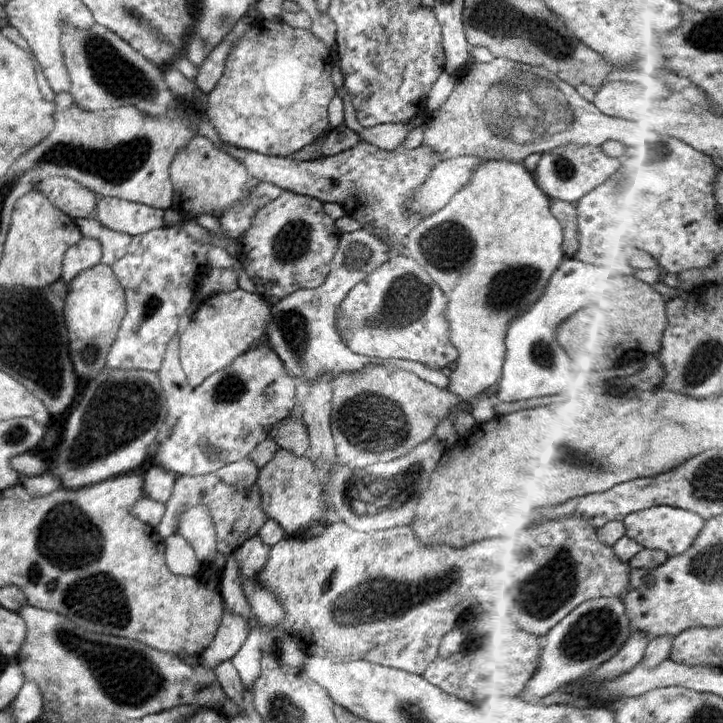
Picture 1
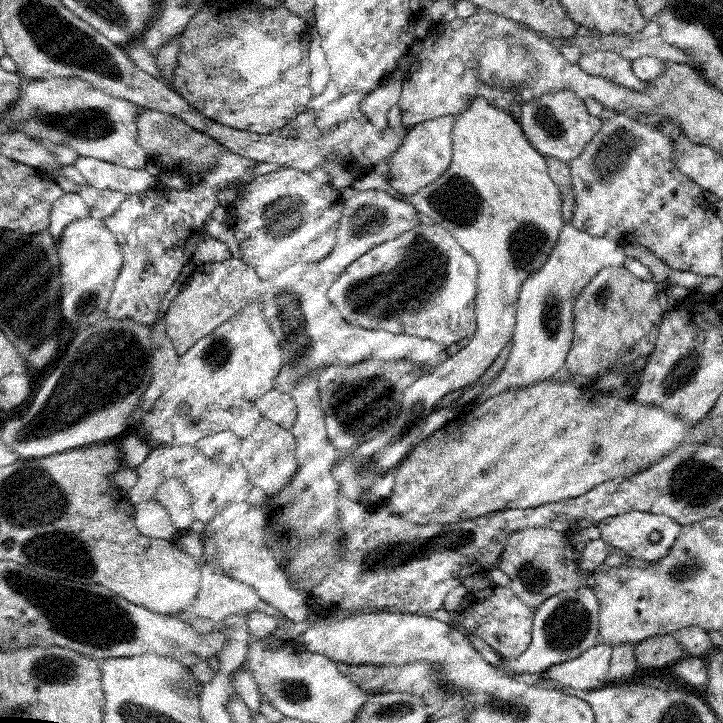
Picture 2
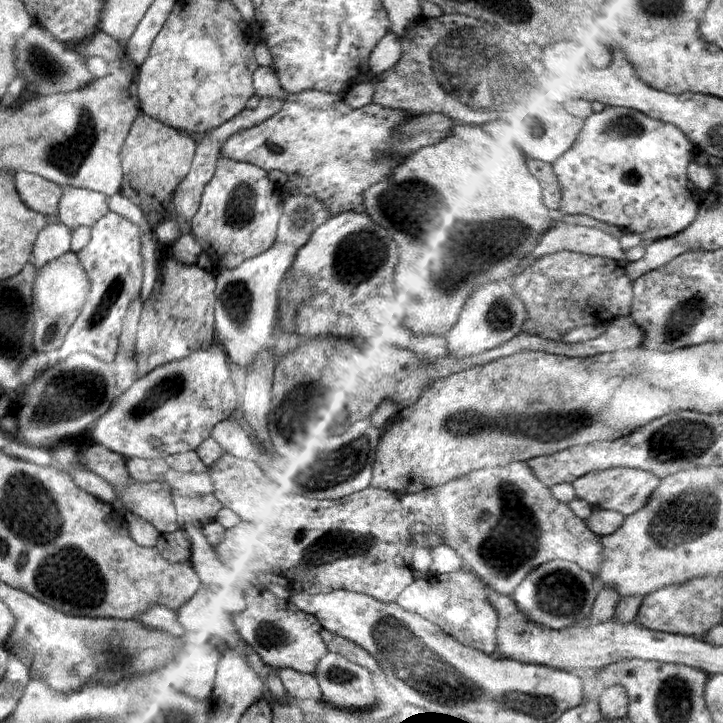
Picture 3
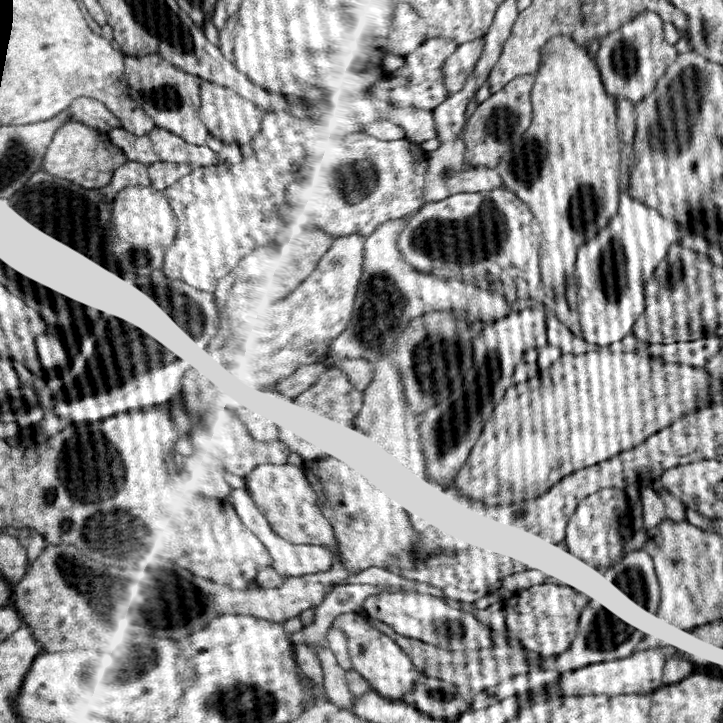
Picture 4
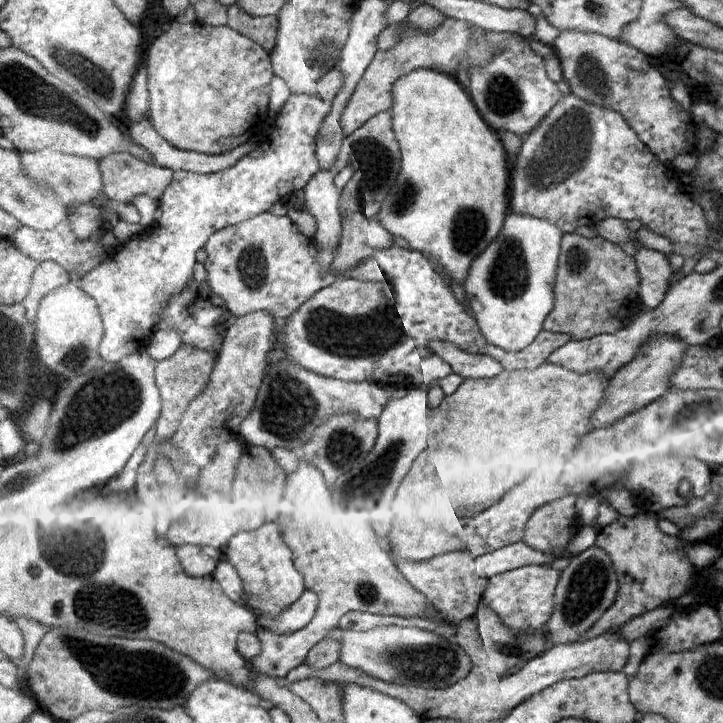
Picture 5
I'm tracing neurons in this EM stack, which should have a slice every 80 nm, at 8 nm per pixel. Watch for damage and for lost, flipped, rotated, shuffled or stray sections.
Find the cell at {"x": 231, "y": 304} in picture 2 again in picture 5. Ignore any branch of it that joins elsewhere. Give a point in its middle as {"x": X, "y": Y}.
{"x": 187, "y": 374}

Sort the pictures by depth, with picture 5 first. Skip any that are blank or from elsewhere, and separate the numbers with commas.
5, 4, 2, 1, 3

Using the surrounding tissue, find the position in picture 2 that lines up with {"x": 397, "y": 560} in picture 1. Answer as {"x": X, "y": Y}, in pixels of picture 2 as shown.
{"x": 392, "y": 525}

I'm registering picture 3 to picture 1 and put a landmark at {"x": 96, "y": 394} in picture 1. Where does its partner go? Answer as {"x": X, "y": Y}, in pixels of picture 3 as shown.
{"x": 53, "y": 369}

